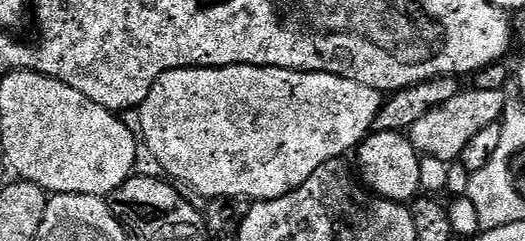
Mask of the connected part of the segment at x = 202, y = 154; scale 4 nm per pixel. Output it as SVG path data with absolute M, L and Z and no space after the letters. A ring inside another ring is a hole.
M183 67L162 73L162 77L154 81L146 101L138 108L141 131L139 134L142 136L142 141L150 147L150 151L162 163L166 176L171 177L177 184L185 183L190 190L204 195L205 200L277 199L298 189L298 185L302 185L302 181L306 181L306 177L310 177L310 173L314 173L318 165L326 165L326 161L331 159L344 159L347 151L355 152L375 128L381 106L381 92L370 89L370 85L358 85L358 81L350 81L346 77L338 77L321 71L291 71L277 67Z

